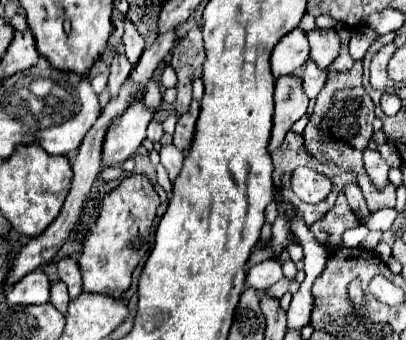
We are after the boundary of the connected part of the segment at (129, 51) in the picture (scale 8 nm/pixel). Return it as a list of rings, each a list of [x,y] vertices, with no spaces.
[[[125,23],[125,35],[123,35],[123,47],[125,47],[125,55],[129,59],[131,65],[135,65],[143,53],[143,37],[137,33],[133,23]]]

